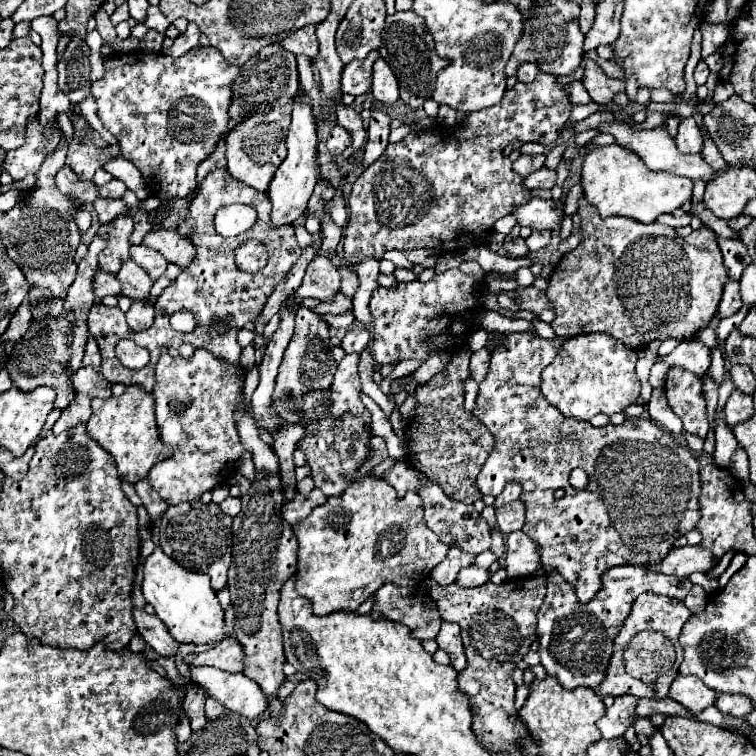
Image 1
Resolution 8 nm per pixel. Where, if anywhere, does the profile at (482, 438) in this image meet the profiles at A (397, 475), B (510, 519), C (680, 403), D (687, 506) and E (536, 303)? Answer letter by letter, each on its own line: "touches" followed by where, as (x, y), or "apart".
A: touches (417, 469)
B: apart
C: apart
D: touches (488, 454)
E: apart

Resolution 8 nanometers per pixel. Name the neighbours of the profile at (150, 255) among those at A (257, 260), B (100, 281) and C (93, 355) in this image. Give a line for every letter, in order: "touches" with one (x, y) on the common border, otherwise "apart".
A: apart
B: apart
C: apart

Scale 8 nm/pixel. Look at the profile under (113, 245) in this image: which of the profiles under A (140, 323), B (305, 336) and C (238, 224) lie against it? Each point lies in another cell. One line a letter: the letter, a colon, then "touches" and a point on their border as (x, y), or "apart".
A: apart
B: apart
C: apart

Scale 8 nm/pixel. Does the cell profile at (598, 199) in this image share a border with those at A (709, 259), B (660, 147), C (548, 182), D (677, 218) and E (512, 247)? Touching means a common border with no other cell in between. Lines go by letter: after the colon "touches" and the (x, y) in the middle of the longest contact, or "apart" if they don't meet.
A: touches (615, 215)
B: touches (651, 168)
C: apart
D: touches (668, 212)
E: apart

